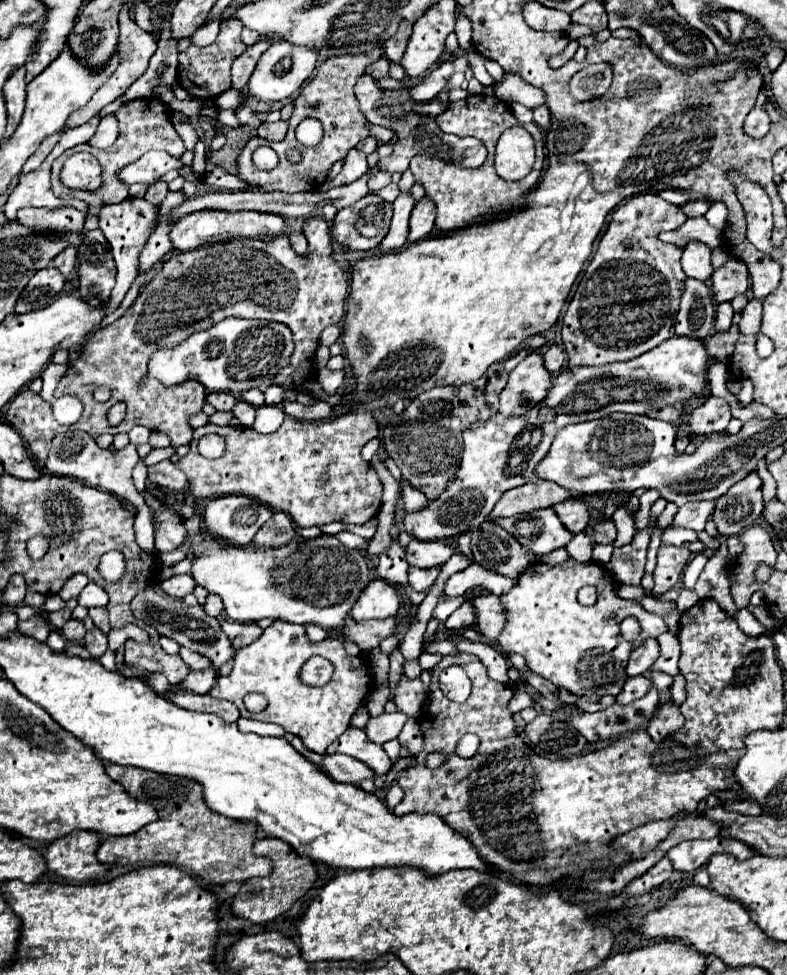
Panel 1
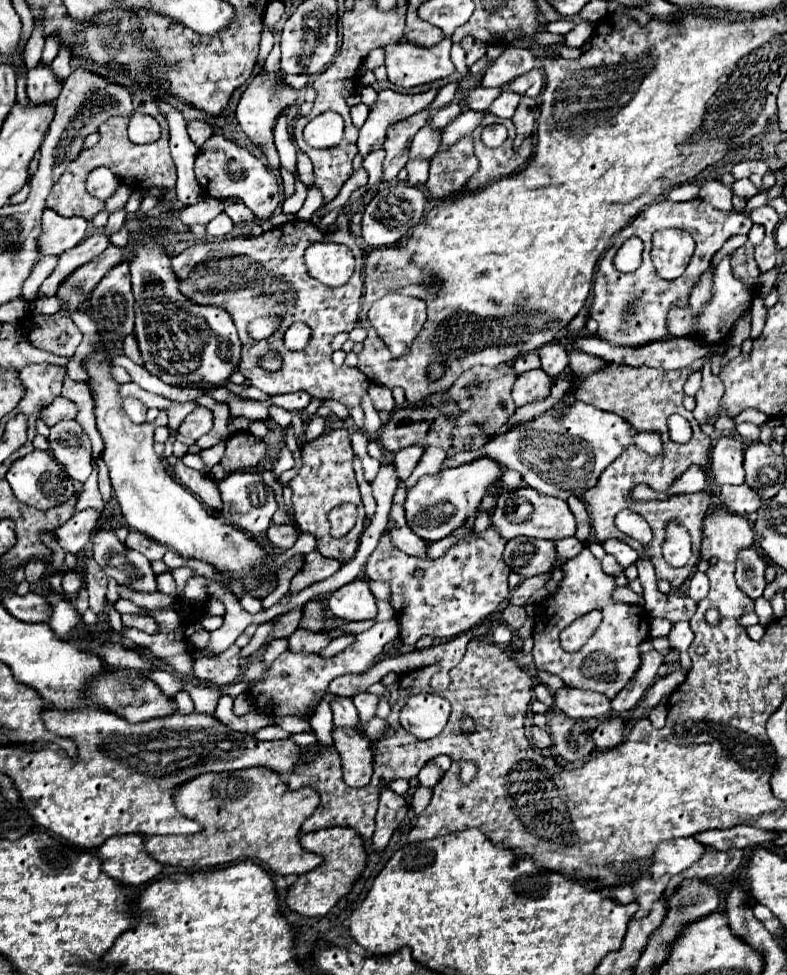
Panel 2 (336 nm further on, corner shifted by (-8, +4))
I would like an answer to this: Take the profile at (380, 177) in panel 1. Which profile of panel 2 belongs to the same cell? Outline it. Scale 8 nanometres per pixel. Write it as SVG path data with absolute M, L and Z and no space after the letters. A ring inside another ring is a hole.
M384 150L370 152L364 158L364 168L368 172L368 186L376 186L376 184L384 182L384 178L382 178L382 162L384 162Z

